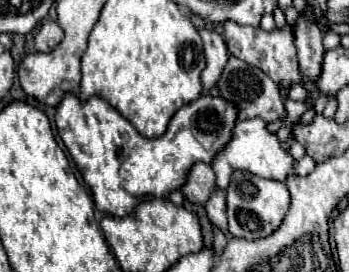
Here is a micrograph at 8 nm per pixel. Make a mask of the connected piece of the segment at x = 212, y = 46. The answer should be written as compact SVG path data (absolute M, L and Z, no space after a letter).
M201 29L201 39L205 45L205 61L207 61L207 65L201 73L201 85L205 91L209 91L217 83L217 79L229 59L229 51L225 47L223 37L211 29Z

